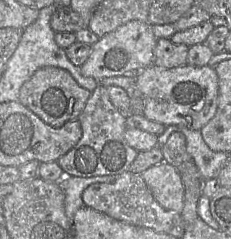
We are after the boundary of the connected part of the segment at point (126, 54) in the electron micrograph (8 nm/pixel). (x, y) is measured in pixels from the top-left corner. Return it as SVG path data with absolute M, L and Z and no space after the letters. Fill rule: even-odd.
M130 21L107 33L91 45L88 59L80 66L85 77L97 81L114 76L135 76L137 72L153 65L154 48L157 43L152 26L140 21Z

